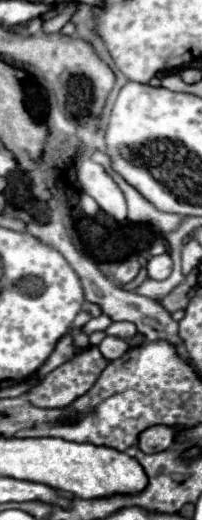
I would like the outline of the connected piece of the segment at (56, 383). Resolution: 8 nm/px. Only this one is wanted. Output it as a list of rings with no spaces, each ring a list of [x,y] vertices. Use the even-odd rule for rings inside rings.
[[[86,347],[74,359],[54,369],[28,393],[28,399],[36,407],[68,407],[96,383],[106,363],[98,347]]]

